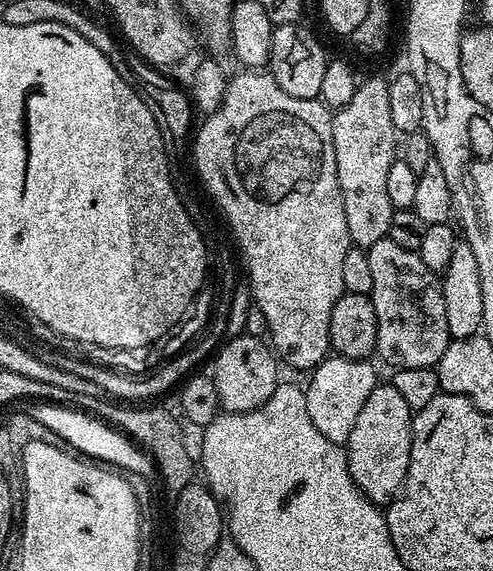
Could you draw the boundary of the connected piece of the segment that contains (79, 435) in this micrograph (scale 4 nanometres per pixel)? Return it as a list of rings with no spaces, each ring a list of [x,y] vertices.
[[[45,400],[31,405],[28,411],[45,427],[50,428],[52,432],[59,433],[64,440],[68,440],[69,444],[78,448],[80,454],[87,459],[97,460],[99,463],[109,464],[111,467],[121,468],[123,471],[131,470],[149,480],[155,477],[156,467],[153,458],[139,449],[127,435],[119,432],[113,425],[111,425],[112,427],[105,426],[104,423],[97,422],[99,420],[97,417],[75,410],[66,404],[55,404]]]

